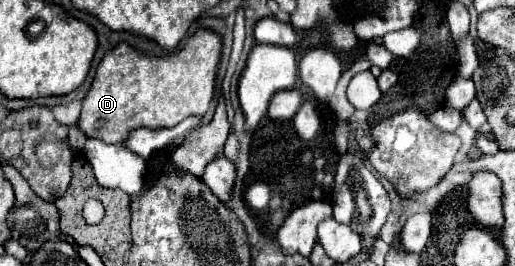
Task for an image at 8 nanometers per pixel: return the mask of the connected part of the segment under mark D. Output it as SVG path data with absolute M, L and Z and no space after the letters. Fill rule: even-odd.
M197 30L177 54L167 54L165 58L143 56L129 44L121 42L103 56L93 84L83 98L77 126L87 138L121 144L135 128L171 128L189 116L203 116L213 100L221 48L221 38L211 30Z

